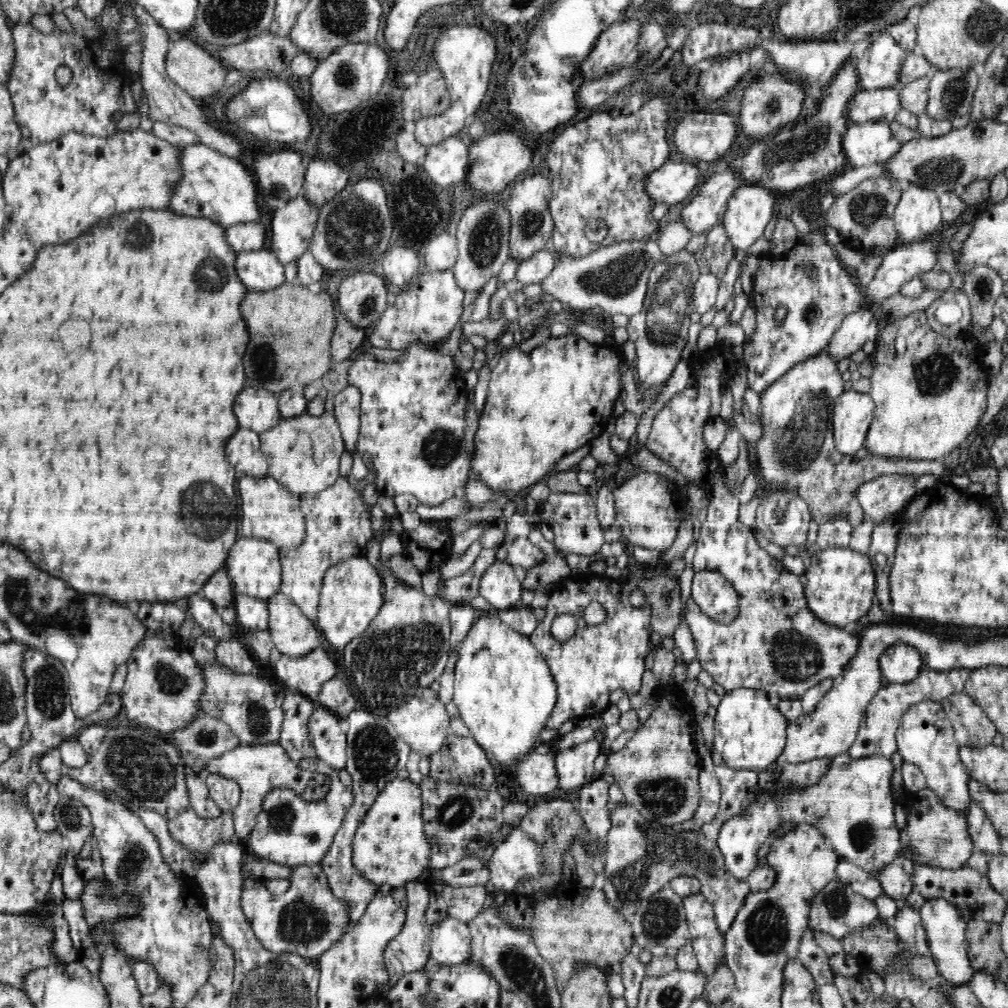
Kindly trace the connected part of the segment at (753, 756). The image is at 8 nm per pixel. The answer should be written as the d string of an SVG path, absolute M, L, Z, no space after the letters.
M738 688L726 691L717 706L714 723L713 749L716 749L723 761L730 767L738 770L752 770L758 772L768 771L770 762L774 762L784 750L787 741L787 726L789 720L770 703L769 695L762 690Z

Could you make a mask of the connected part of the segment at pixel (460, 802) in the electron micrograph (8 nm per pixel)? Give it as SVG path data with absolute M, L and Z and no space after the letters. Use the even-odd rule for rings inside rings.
M429 774L420 779L417 785L423 802L422 824L431 844L430 870L438 873L468 857L476 857L484 863L490 861L498 844L505 840L502 836L502 826L505 826L505 818L502 817L504 798L490 790L464 790L464 786L451 784L444 786L445 782L438 782ZM473 843L480 843L478 852L469 848Z

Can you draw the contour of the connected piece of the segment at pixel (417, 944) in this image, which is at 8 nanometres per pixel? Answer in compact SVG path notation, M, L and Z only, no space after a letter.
M417 881L408 882L404 889L407 891L406 899L409 904L406 922L402 926L401 932L389 942L388 948L384 952L385 967L392 980L398 980L398 978L405 977L406 974L420 972L432 960L429 949L432 924L427 921L425 916L430 892L428 892L426 884Z

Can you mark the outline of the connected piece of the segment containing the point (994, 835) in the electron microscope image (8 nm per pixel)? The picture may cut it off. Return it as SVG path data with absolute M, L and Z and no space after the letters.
M970 800L966 817L974 849L984 851L992 856L1001 854L1000 836L993 827L993 823L990 822L988 814L985 814L985 809L980 802Z

